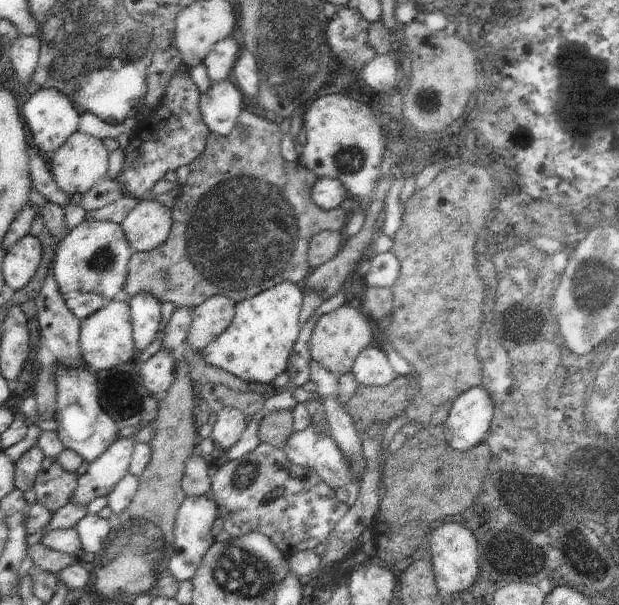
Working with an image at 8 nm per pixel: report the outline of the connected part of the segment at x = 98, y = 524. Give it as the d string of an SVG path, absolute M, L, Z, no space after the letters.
M88 513L83 516L75 528L82 545L82 553L91 552L95 556L101 551L111 532L108 520L101 518L96 513Z

